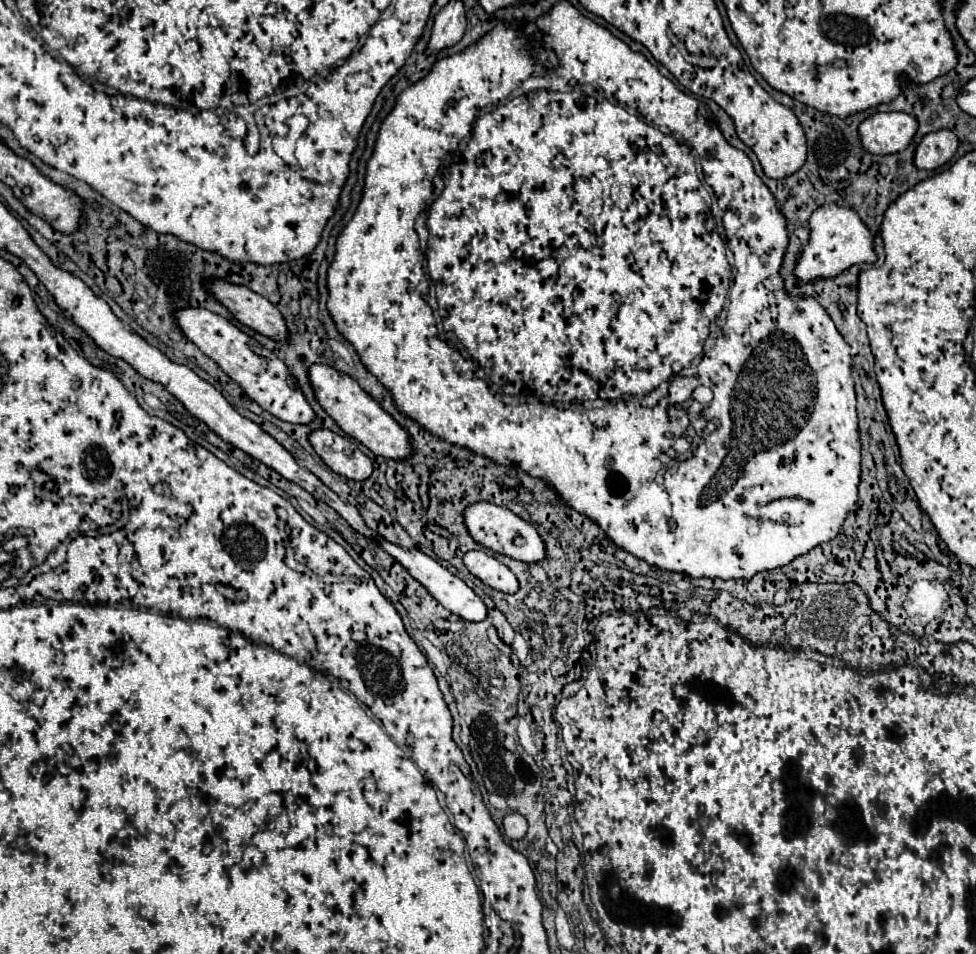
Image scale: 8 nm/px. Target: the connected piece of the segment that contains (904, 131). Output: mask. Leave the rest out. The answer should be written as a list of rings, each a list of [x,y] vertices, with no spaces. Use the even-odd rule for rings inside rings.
[[[873,113],[859,125],[863,147],[875,155],[903,151],[917,131],[917,119],[909,113]]]

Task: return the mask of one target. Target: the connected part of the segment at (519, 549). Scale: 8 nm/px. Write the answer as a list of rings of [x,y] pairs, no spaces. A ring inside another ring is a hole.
[[[479,501],[469,505],[463,511],[463,519],[465,519],[465,527],[469,531],[469,535],[481,543],[483,547],[513,557],[517,561],[525,561],[525,563],[537,563],[541,559],[545,559],[545,545],[539,537],[539,533],[535,531],[535,527],[527,521],[523,521],[521,517],[513,515],[509,509],[499,507],[495,503],[487,503],[487,501]]]

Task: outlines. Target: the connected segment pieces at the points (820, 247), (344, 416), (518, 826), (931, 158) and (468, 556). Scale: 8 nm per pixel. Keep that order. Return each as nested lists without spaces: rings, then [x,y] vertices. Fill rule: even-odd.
[[[839,205],[821,207],[809,219],[811,237],[809,245],[805,245],[801,259],[795,265],[795,277],[805,283],[817,277],[835,277],[849,269],[855,263],[875,263],[877,255],[873,253],[873,237],[859,215],[851,209],[841,209]]]
[[[315,363],[309,367],[309,381],[311,381],[315,399],[319,401],[319,405],[349,437],[363,443],[375,455],[389,457],[389,459],[409,457],[409,453],[413,451],[413,449],[409,449],[409,433],[405,433],[405,429],[401,429],[401,425],[397,425],[397,421],[393,421],[393,417],[389,413],[385,413],[381,409],[381,405],[377,401],[373,401],[359,387],[359,383],[355,379],[351,379],[349,375],[337,371],[329,365]]]
[[[509,813],[503,821],[503,829],[509,839],[523,839],[527,833],[527,821],[519,813]]]
[[[939,129],[939,131],[927,133],[919,141],[913,161],[919,169],[927,169],[927,171],[937,169],[955,155],[957,145],[959,145],[959,139],[949,129]]]
[[[469,551],[463,557],[465,567],[479,577],[485,585],[501,591],[501,593],[515,593],[519,589],[517,577],[511,573],[509,567],[505,567],[495,557],[487,555],[485,551]]]

